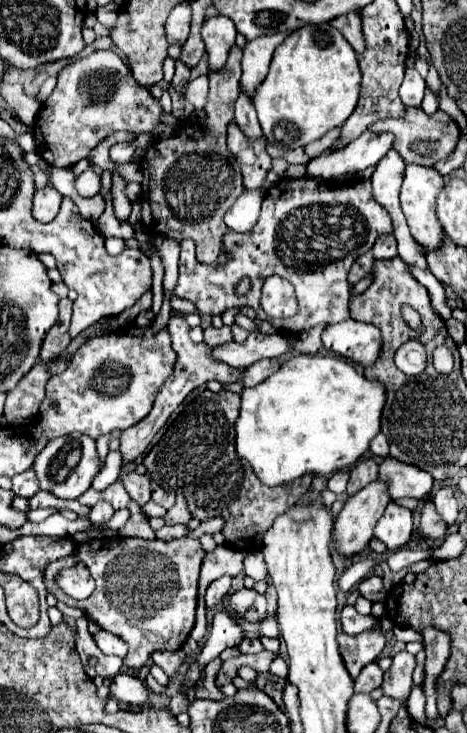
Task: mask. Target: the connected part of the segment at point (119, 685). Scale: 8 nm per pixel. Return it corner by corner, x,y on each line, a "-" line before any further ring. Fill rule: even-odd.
120,672
110,684
110,696
130,706
142,706
148,700
150,690
134,676

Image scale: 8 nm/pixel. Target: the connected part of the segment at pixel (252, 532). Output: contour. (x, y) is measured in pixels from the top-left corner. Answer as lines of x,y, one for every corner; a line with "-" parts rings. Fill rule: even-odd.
204,390
196,400
192,400
190,404
186,404
182,408
182,412
168,426
166,434
160,438
160,442
156,446
152,446
152,450
146,454
142,464
146,466
150,478
158,486
166,488
166,492
182,492
186,496
192,518
208,520
214,516
222,516
224,520
228,520
228,522
224,522
222,534
230,548
244,550
244,552
258,552
262,548
264,532
272,526
276,516
280,516
282,512
286,512
290,508
290,504
296,504
304,498
304,494
310,490
312,476
306,474
302,478
296,478
296,480
292,480
292,486
290,484
282,484
282,486
274,486
274,488
264,486
254,476
250,464
244,458
240,458
236,452
234,424
238,420
238,414
240,414
240,394
230,392
230,390
212,394
210,390

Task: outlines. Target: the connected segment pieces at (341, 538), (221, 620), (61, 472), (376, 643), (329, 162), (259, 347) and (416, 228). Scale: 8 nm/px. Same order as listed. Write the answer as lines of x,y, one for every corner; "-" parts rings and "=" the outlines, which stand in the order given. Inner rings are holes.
374,480
374,484
362,488
358,494
350,496
344,502
344,508
334,518
334,528
332,528
332,542
340,556
356,556
368,546
368,542
372,538
374,524
380,520
388,502
390,502
390,496
386,492
386,484
382,484
380,480
=
218,610
212,618
212,628
210,634
204,642
204,646
200,648
200,652
196,654
188,674
186,674
186,684
184,684
184,692
188,692
190,688
196,686
204,666
208,662
212,662
214,658
218,658
226,648
236,646
242,640
242,628
238,626
238,620
234,618
232,612
228,610
=
64,436
62,440
52,440
34,460
34,472
40,482
40,490
52,492
62,500
76,500
84,494
98,472
98,454
96,442
88,440
88,436
=
366,630
356,636
340,632
338,644
340,644
340,654
344,658
344,664
350,672
350,676
356,678
358,672
366,664
374,662
382,654
382,650
386,646
386,636
382,630
=
366,130
346,148
338,152
324,152
318,158
310,160
308,176
318,180
330,180
332,176
344,176
352,170
362,172
364,168
378,164
382,156
386,156
386,152
392,148
392,144
392,134
374,134
=
250,332
248,338
238,344
238,342
228,342
222,346
212,348
210,356
218,362
224,362
232,368
248,368
258,360
264,358
280,358
284,354
290,354
292,348
286,342
282,334
260,334
260,332
=
414,164
406,166
406,178
402,184
400,202
402,202
404,216
408,220
410,232
414,236
414,240
422,246
424,252
438,250
444,244
444,228
442,228
440,220
436,218
436,196
442,188
444,188
444,180
434,168
422,168
422,166
414,166

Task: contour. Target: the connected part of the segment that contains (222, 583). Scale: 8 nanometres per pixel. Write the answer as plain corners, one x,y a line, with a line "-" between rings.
222,576
208,586
208,590
206,590
206,606
208,608
214,608
222,602
222,598
226,596
226,592
230,588
230,580
232,580
230,576

